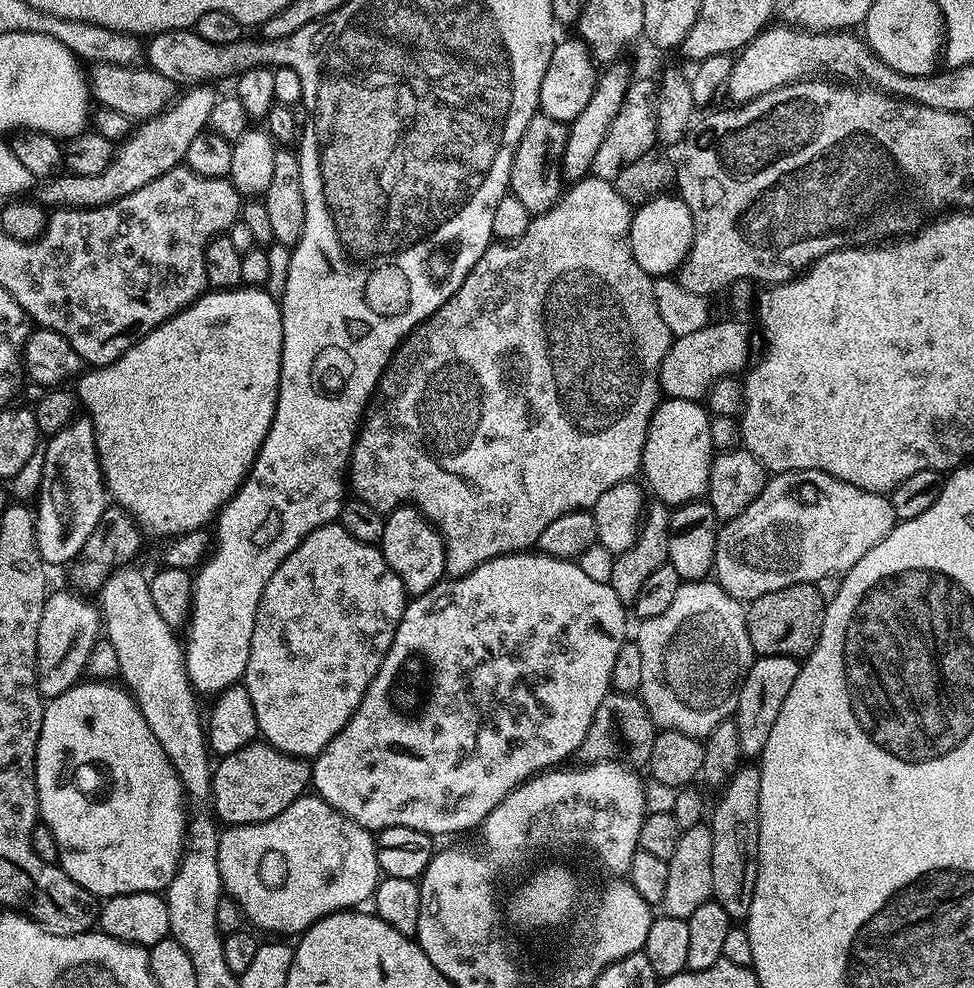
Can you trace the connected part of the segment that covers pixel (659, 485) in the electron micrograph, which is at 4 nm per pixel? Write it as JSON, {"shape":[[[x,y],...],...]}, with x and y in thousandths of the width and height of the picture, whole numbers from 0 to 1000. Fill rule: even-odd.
{"shape":[[[679,404],[678,410],[674,412],[667,423],[667,431],[663,435],[663,447],[657,465],[659,482],[665,485],[664,497],[668,501],[670,498],[677,509],[687,512],[707,510],[709,506],[720,505],[727,497],[732,461],[733,454],[729,447],[729,418],[726,412],[713,405]]]}

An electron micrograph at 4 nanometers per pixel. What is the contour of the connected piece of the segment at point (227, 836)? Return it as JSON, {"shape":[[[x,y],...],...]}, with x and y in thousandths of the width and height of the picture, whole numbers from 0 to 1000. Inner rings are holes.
{"shape":[[[313,804],[281,828],[264,834],[231,837],[226,843],[226,888],[230,903],[247,919],[252,932],[260,940],[300,949],[340,923],[361,921],[373,916],[370,915],[373,911],[381,912],[392,884],[386,867],[386,846],[343,820],[343,816],[328,806]]]}

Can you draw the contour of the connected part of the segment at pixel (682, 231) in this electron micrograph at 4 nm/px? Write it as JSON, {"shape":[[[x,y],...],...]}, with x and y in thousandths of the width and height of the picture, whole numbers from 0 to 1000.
{"shape":[[[683,196],[665,202],[650,214],[647,229],[647,249],[655,269],[670,281],[686,281],[706,260],[710,248],[713,225],[704,204],[694,196]]]}

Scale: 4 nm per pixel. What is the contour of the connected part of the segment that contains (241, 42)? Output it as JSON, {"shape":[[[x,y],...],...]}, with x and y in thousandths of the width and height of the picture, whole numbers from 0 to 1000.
{"shape":[[[190,30],[187,32],[163,32],[161,36],[155,37],[150,45],[150,65],[162,75],[170,75],[183,87],[205,87],[210,83],[222,83],[218,81],[230,81],[233,77],[241,78],[247,73],[258,69],[269,69],[275,67],[275,53],[273,53],[273,40],[263,38],[254,40],[247,38],[238,43],[214,43],[207,38],[200,30]]]}

